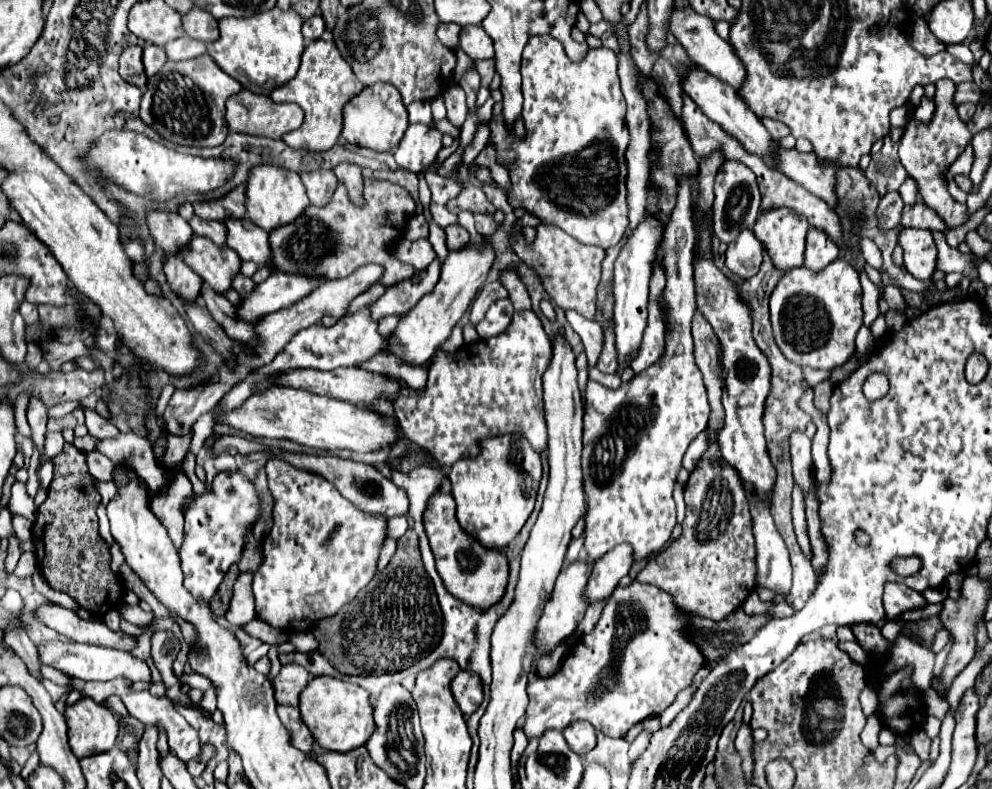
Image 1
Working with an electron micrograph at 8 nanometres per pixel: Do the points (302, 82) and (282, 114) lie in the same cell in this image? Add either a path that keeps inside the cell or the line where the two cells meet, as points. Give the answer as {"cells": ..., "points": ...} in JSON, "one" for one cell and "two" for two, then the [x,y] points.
{"cells":"two","points":[[269,96],[277,103],[297,104],[304,113],[301,127],[283,135],[282,140]]}

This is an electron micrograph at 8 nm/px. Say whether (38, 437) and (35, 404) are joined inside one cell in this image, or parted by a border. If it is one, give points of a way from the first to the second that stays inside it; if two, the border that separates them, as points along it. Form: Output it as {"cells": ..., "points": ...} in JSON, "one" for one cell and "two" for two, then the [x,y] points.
{"cells":"one","points":[[34,421]]}

